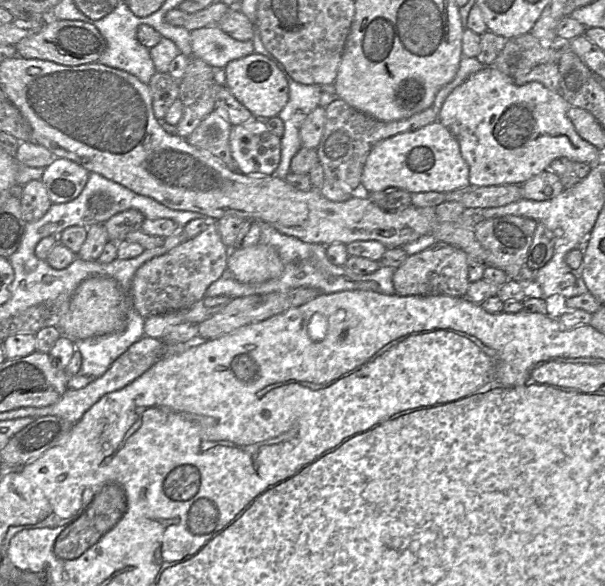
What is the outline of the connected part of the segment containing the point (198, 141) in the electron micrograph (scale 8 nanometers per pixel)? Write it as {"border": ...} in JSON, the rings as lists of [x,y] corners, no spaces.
{"border":[[[217,110],[205,117],[186,141],[193,147],[207,151],[220,159],[232,172],[238,172],[238,166],[232,158],[229,138],[232,125]]]}

